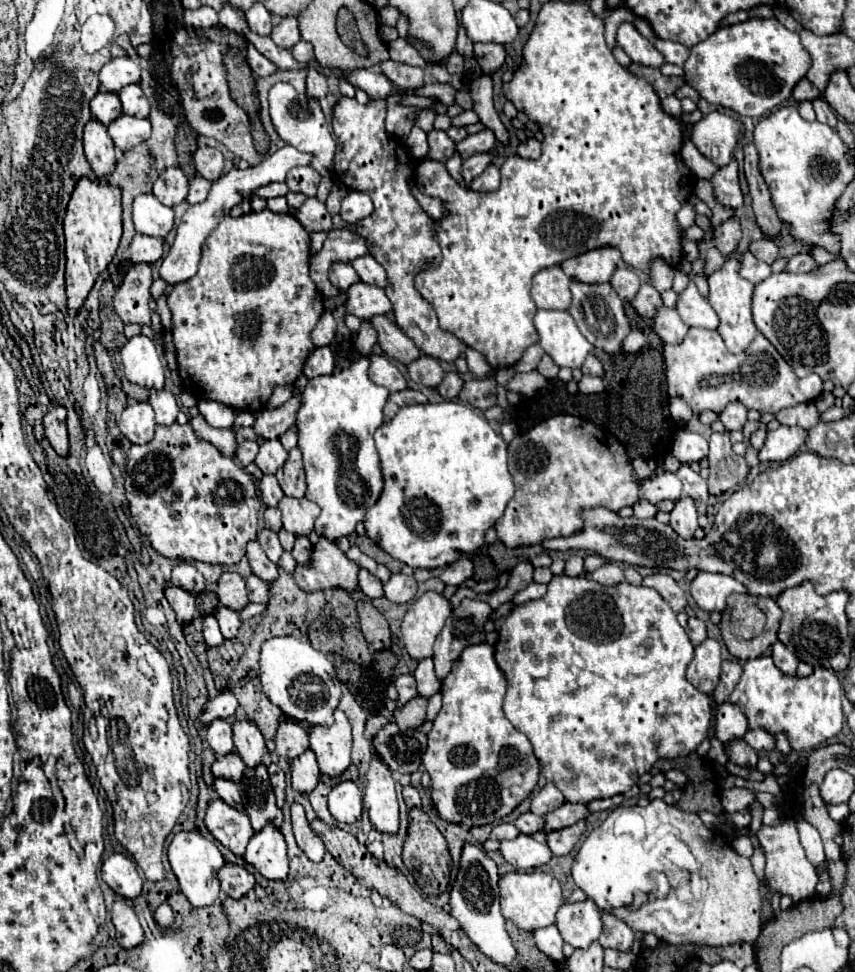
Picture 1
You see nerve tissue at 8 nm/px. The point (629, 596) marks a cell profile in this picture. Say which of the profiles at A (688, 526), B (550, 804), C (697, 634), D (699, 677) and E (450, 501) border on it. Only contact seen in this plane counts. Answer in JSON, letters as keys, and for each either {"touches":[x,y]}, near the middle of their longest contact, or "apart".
{"A":"apart","B":{"touches":[557,789]},"C":{"touches":[689,637]},"D":{"touches":[689,681]},"E":"apart"}

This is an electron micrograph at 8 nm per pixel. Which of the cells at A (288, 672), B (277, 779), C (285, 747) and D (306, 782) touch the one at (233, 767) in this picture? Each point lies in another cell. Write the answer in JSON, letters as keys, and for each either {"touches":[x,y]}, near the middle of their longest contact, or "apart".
{"A":"apart","B":"apart","C":"apart","D":"apart"}

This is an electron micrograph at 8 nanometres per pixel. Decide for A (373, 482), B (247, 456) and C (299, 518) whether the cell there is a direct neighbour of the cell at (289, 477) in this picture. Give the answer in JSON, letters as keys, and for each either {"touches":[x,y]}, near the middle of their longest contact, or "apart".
{"A":{"touches":[303,469]},"B":"apart","C":{"touches":[293,496]}}

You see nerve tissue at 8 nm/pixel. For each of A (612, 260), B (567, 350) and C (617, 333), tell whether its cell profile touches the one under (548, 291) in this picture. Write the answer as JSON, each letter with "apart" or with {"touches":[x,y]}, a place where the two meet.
{"A":{"touches":[564,273]},"B":{"touches":[552,309]},"C":{"touches":[571,295]}}

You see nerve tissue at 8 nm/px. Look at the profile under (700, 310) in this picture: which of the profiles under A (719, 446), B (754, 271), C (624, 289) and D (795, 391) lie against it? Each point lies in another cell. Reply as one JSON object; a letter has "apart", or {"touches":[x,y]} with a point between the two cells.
{"A":"apart","B":"apart","C":"apart","D":{"touches":[703,327]}}

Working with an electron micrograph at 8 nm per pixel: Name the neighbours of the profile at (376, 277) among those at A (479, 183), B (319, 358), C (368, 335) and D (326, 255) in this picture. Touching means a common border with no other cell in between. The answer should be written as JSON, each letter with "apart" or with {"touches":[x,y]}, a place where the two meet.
{"A":"apart","B":"apart","C":"apart","D":{"touches":[360,257]}}

